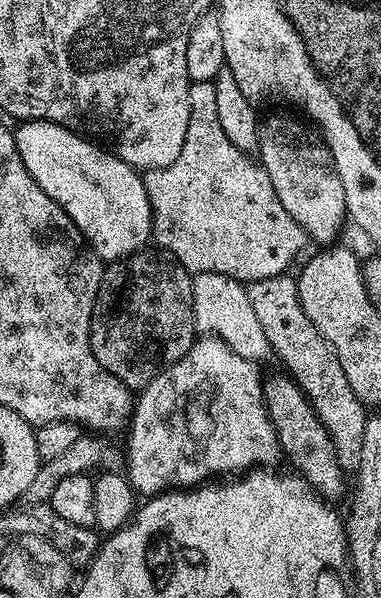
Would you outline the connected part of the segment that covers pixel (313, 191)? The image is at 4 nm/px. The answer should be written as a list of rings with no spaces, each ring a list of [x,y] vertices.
[[[271,116],[259,126],[258,163],[262,164],[281,206],[305,230],[312,241],[319,246],[331,246],[336,243],[343,223],[349,217],[345,206],[345,186],[335,173],[335,163],[331,150],[314,131],[310,132],[299,120],[290,120],[287,116]]]

